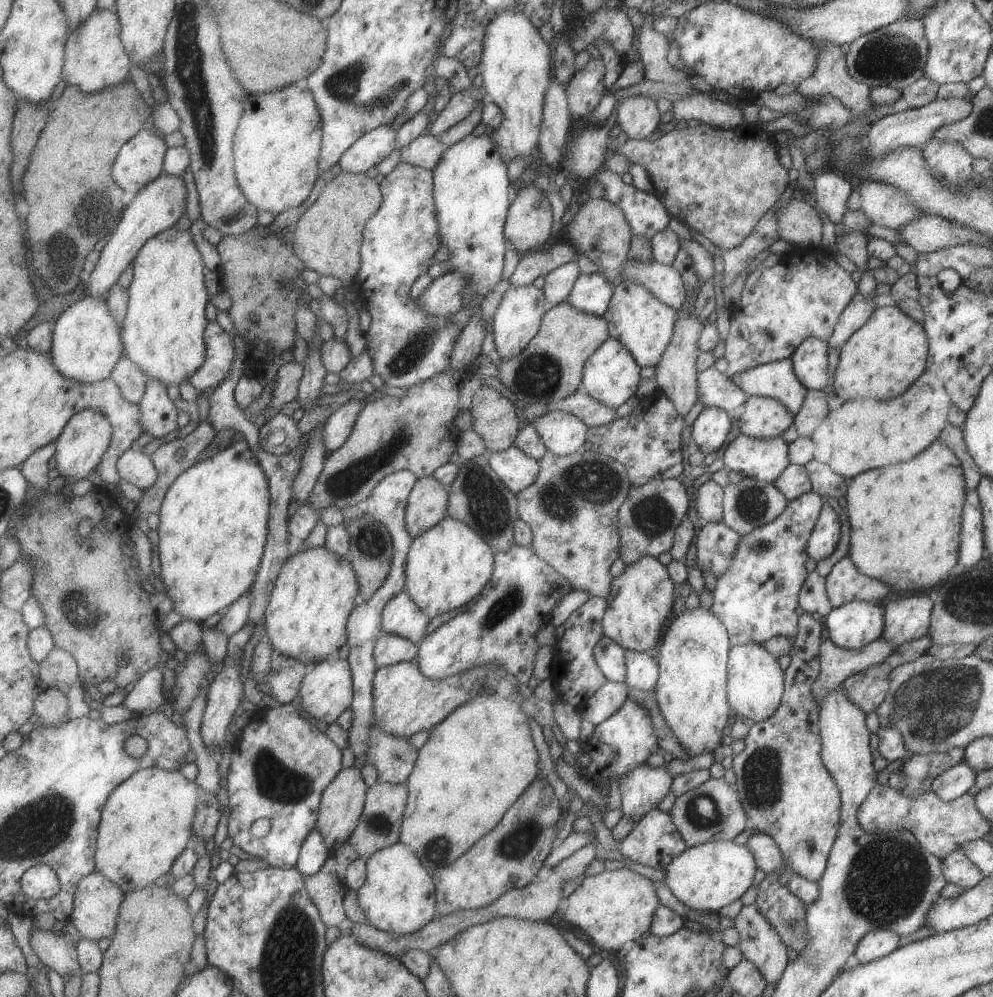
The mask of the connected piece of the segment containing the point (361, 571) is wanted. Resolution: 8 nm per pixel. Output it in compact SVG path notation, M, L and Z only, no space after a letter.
M363 508L358 513L360 514L357 514L358 517L350 521L345 520L343 523L350 532L349 558L359 579L360 594L364 601L368 601L390 577L394 565L394 538L389 528L380 523L371 513Z

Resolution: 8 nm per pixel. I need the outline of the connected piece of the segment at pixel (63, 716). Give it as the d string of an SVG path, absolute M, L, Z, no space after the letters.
M55 687L45 689L35 703L36 714L41 716L43 726L60 727L69 721L70 702L68 696Z

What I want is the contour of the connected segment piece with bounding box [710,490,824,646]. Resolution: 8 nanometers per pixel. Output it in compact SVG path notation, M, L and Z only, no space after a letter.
M810 490L788 501L787 506L784 506L771 522L740 536L727 570L716 578L716 585L711 592L710 611L726 628L729 642L732 645L741 646L747 643L761 645L764 640L774 636L786 636L789 640L793 640L798 625L795 608L798 605L799 589L808 573L804 567L804 562L808 559L804 548L823 503L824 500Z

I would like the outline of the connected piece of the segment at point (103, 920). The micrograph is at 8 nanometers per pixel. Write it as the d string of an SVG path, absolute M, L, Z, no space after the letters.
M99 870L82 878L78 885L75 910L70 921L80 932L81 938L90 938L94 941L113 938L119 929L118 922L122 904L126 901L124 890Z

